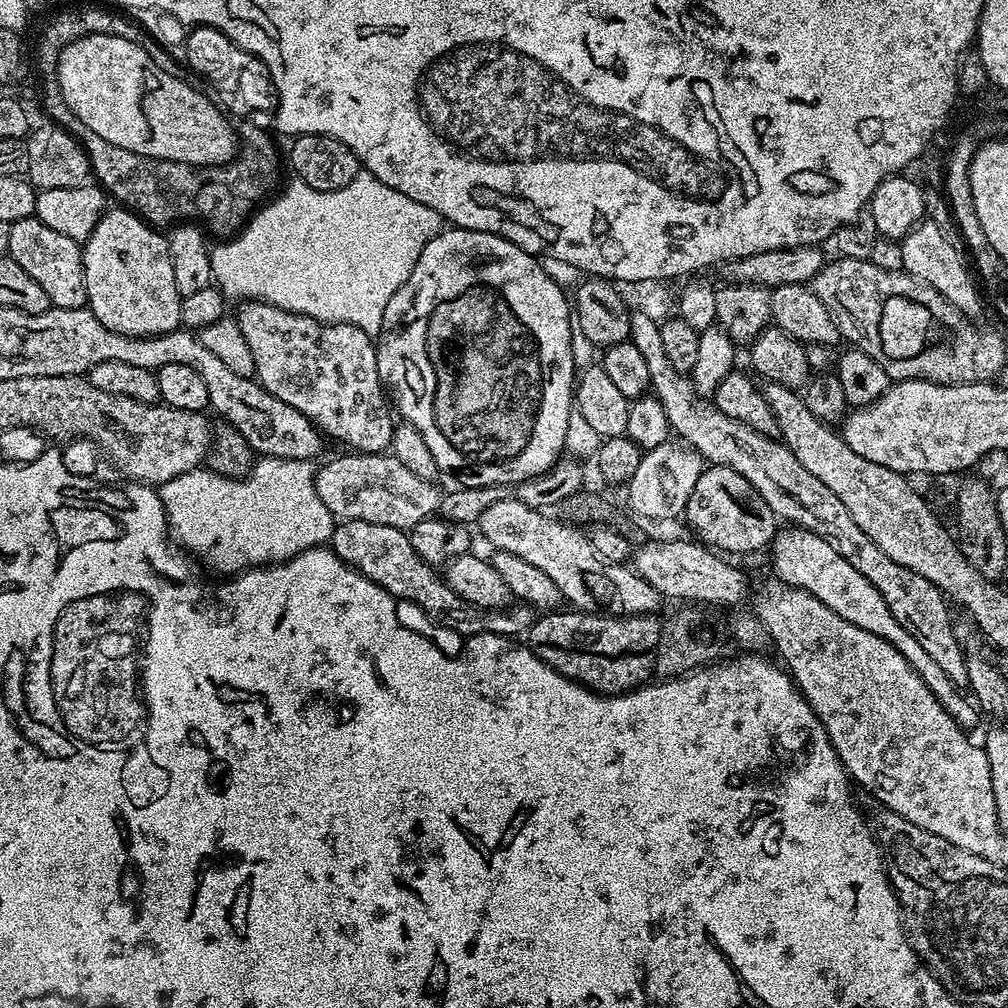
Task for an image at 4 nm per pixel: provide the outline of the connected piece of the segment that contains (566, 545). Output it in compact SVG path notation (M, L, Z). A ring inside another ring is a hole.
M505 498L494 502L490 510L480 515L478 529L480 528L481 534L493 544L493 549L518 554L518 558L531 562L548 577L554 578L554 582L558 582L558 590L562 590L565 601L573 609L609 616L646 616L661 611L659 608L662 597L658 590L654 590L654 586L650 586L650 582L643 580L631 567L606 562L606 558L602 558L602 554L598 554L598 550L593 546L592 537L587 531L581 530L571 522L560 520L555 520L547 511L526 506L526 502L521 500Z

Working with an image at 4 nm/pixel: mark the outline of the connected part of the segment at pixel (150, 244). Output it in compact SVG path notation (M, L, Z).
M116 206L105 211L94 230L83 241L84 277L86 278L87 307L92 309L94 318L106 326L127 336L161 336L177 331L180 323L181 294L174 286L174 266L170 262L167 239L153 225L143 221L135 212Z

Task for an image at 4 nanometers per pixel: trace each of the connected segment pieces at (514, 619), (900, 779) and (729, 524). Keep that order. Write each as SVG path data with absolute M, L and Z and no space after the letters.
M341 520L332 531L330 547L342 562L349 564L356 572L361 572L370 582L382 586L397 602L409 600L417 604L424 612L444 620L444 624L460 638L477 636L483 632L493 632L499 636L516 638L527 633L534 619L533 609L523 602L516 602L507 610L498 608L479 608L466 602L449 586L447 579L440 576L433 565L428 564L414 550L412 537L403 528L382 526L378 522L362 522L361 520Z
M776 578L770 580L764 597L754 605L756 617L766 626L771 647L781 656L800 695L805 696L822 722L849 777L868 789L880 806L914 822L914 826L938 834L938 838L946 838L946 842L970 850L970 854L995 857L1006 837L999 828L985 749L976 745L943 709L910 662L890 642L846 622L806 590L792 588Z
M722 465L705 467L682 516L688 519L689 526L696 531L694 536L699 543L724 554L760 552L763 548L765 551L778 531L778 519L763 501L762 494L742 474Z

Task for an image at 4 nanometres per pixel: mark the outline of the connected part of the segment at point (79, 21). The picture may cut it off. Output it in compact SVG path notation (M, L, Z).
M72 8L69 12L58 13L57 16L45 26L45 45L40 44L36 48L36 64L40 67L41 74L48 76L48 78L55 77L56 61L61 48L63 48L65 44L72 43L73 40L80 40L84 36L93 36L94 34L110 34L118 38L126 38L130 42L142 46L142 50L146 50L146 54L150 54L150 58L154 58L154 62L164 65L165 70L170 74L174 74L178 77L185 75L186 69L178 62L174 62L171 51L169 51L167 47L164 49L165 45L157 40L153 33L145 32L141 25L133 22L127 15L121 14L116 10L107 12L104 8Z

